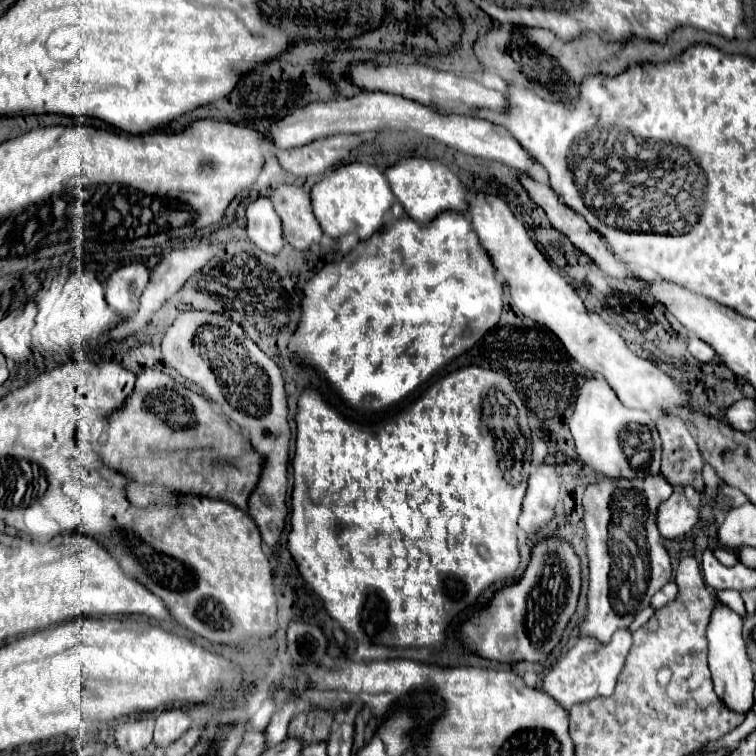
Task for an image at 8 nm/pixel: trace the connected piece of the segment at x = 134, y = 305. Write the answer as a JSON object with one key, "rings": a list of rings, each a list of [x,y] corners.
{"rings":[[[133,262],[115,270],[105,288],[105,300],[119,314],[131,316],[139,308],[139,296],[149,282],[149,272],[143,262]]]}

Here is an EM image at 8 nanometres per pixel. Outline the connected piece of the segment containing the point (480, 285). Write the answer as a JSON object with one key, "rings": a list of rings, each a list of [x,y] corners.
{"rings":[[[447,210],[447,212],[439,214],[435,220],[431,220],[431,224],[417,224],[415,220],[411,220],[407,216],[401,220],[389,220],[383,226],[383,230],[377,230],[369,240],[359,242],[339,262],[331,262],[319,270],[307,282],[307,286],[303,290],[301,308],[303,308],[303,312],[301,312],[297,332],[291,336],[291,342],[289,342],[291,358],[297,362],[305,362],[305,364],[315,366],[319,370],[319,374],[325,380],[329,380],[331,388],[339,394],[339,398],[343,398],[343,402],[347,406],[351,406],[353,410],[359,410],[359,412],[373,414],[373,412],[385,412],[391,406],[405,400],[419,386],[423,386],[437,370],[441,370],[445,364],[449,364],[459,354],[467,352],[479,338],[483,338],[485,332],[491,330],[499,322],[499,316],[503,310],[503,284],[497,282],[495,266],[493,266],[487,250],[479,244],[479,238],[477,238],[471,222],[467,220],[467,216],[463,212]]]}

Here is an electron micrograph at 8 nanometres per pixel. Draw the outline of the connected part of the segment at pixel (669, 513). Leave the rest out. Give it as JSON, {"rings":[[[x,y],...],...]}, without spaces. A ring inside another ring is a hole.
{"rings":[[[675,490],[667,502],[659,508],[657,526],[663,538],[675,540],[691,532],[701,518],[701,508],[691,506],[683,494],[683,490]]]}

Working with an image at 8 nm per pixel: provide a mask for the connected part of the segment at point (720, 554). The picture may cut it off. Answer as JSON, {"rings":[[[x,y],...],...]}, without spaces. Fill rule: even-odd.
{"rings":[[[715,548],[715,556],[719,558],[719,562],[721,562],[723,566],[735,566],[735,564],[737,564],[735,552],[729,552],[727,548]]]}

